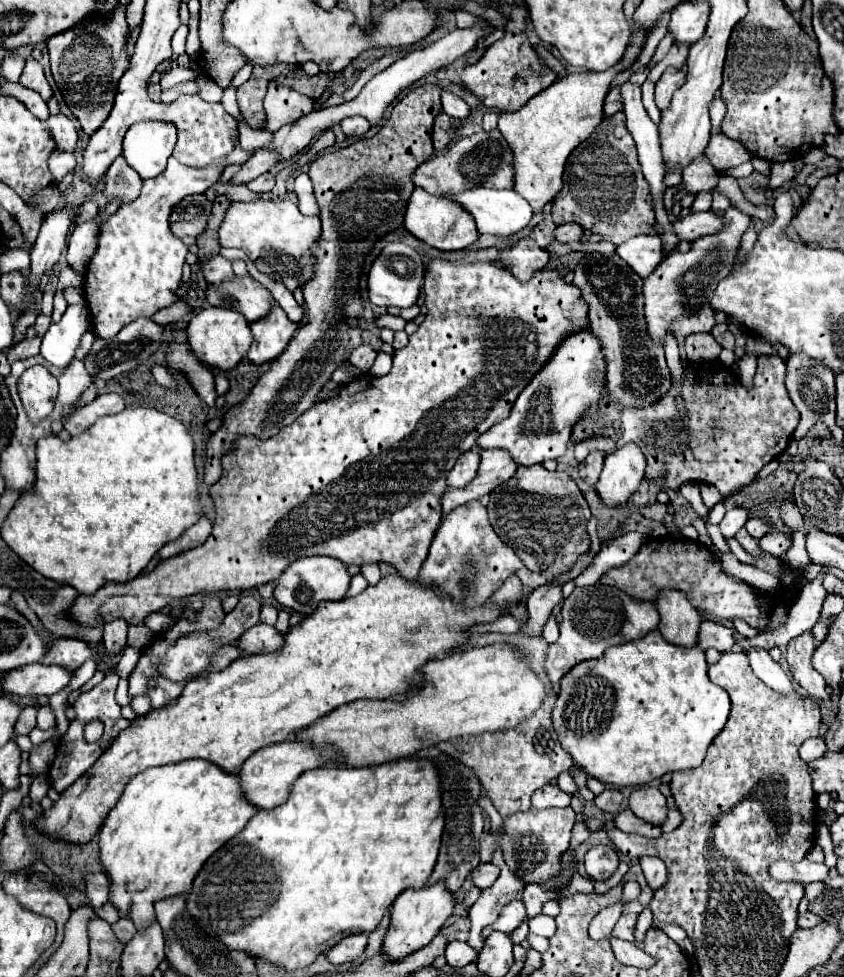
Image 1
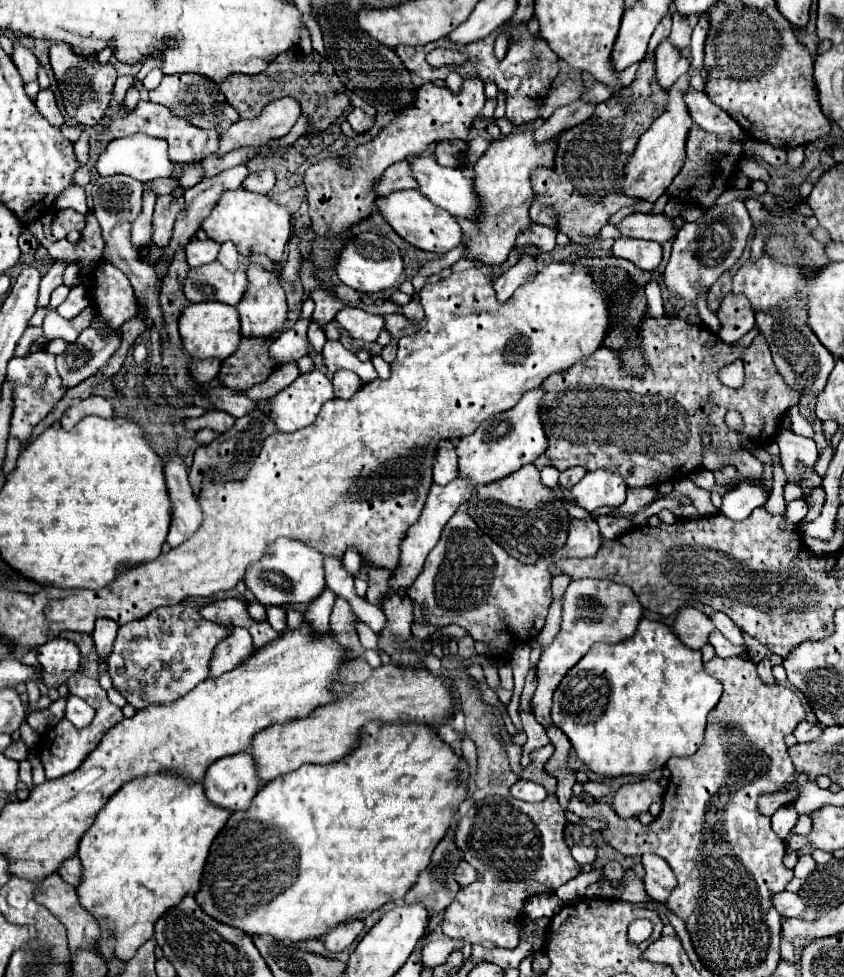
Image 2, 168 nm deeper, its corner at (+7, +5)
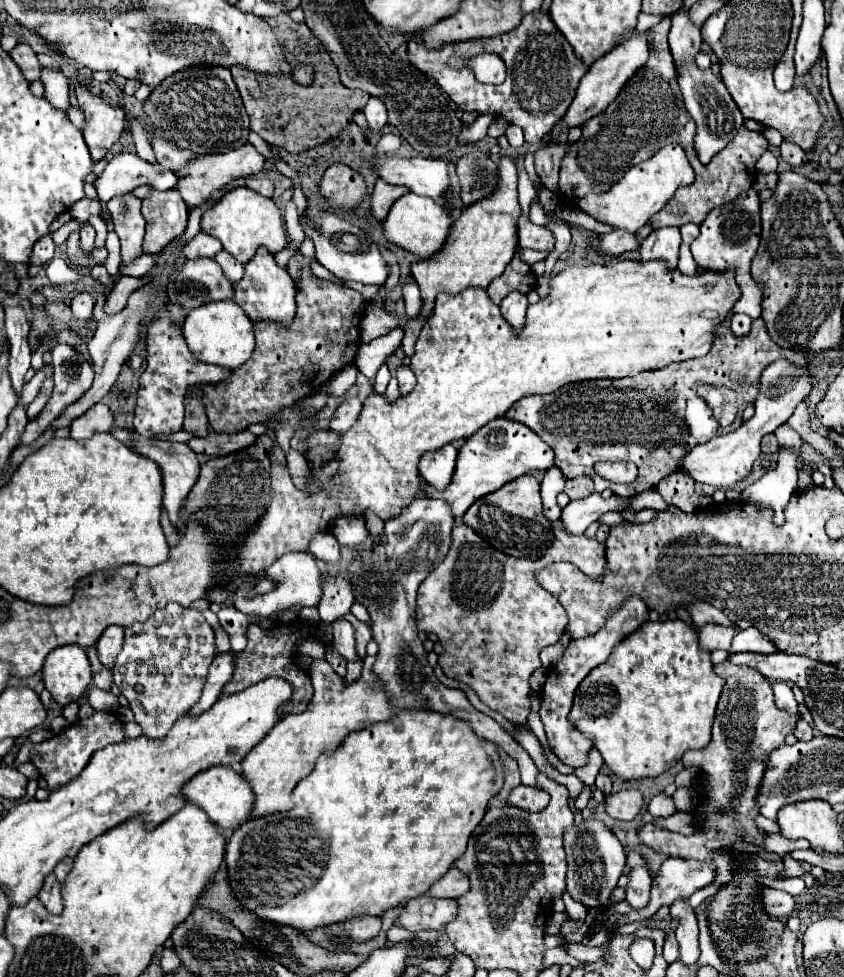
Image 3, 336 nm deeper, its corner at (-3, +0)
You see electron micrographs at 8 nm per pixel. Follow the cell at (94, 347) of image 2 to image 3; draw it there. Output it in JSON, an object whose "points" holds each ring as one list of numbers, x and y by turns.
{"points":[[59,344,59,346,55,346,51,350,51,354,53,354,53,366,55,366,55,388,53,388,53,394,51,394,47,406,41,410,41,414,35,420,29,420,29,424,27,424,27,428,25,428,23,436,21,436,23,444,33,442,41,432,45,432,47,426,61,414,61,410,65,406,73,404,73,402,77,402,85,394,85,390,89,390,89,386,93,382,93,368,91,368,91,364,87,364,83,360,83,354,79,354,75,348]]}

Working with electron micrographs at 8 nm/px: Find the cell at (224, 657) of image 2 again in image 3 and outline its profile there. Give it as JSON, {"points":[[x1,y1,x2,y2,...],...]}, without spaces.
{"points":[[231,652,217,654,209,666,209,674,207,674,207,682,203,686,201,698,195,706,189,708,187,714,203,714,205,710,209,710,209,706,213,706,213,702,217,702,225,682,229,682,231,676,233,676,233,654]]}

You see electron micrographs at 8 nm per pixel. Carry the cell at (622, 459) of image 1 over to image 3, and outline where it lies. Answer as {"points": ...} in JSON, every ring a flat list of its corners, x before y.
{"points":[[595,492,589,498,569,502,563,508,563,514,559,520,563,522,565,532,583,534,589,528,589,524,599,520,599,516,603,516,605,512,611,512,611,510,621,510,621,506,629,506,629,500,617,498,617,496,611,496,609,500,605,500,605,498,601,498,601,494]]}

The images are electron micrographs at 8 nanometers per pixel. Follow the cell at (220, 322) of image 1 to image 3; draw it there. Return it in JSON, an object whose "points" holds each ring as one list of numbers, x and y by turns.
{"points":[[233,300,209,302,209,304,203,304,195,310,191,310,183,324,183,336,187,340,191,354,197,360,201,360,205,364,217,364,217,366,223,366,229,370,245,364,255,348,253,322]]}

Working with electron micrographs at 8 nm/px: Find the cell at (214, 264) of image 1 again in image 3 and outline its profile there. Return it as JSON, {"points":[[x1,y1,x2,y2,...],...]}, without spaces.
{"points":[[199,232,183,244,183,254,187,258,213,258,221,250,221,242,205,232]]}

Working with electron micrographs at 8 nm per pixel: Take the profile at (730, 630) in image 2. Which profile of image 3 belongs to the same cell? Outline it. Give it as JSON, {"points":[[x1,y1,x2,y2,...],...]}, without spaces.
{"points":[[695,602,695,604,689,604,687,606,687,612,689,612,689,616,691,616,691,620,693,620,693,624,697,626,697,628,701,628,703,624,727,624,727,626,731,626,731,622,725,618,725,614,721,614,721,610,717,610,717,608,713,608,711,604,707,604,707,602]]}

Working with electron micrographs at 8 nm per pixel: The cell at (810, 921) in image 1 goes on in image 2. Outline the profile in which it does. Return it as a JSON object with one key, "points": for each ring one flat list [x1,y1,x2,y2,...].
{"points":[[789,891,773,895,773,905,781,917,801,917,805,911,801,897,797,893,789,893]]}

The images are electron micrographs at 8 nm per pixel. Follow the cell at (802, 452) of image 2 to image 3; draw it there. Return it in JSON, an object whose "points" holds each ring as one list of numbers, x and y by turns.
{"points":[[781,424,777,430,775,430,775,436,779,440,781,446,787,446,787,448,797,448,801,446,801,438,797,436,797,432,789,426,789,424]]}

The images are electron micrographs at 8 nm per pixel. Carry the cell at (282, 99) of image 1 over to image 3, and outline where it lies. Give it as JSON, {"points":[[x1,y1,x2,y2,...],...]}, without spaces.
{"points":[[245,144,245,146,241,146,237,150,231,150,231,152,225,152,225,154,197,156,187,166,183,166,179,170,173,170,177,174,177,178,179,178,175,190,181,194,181,198,185,200,185,204,189,208,195,208,195,206,203,204,213,190,223,188,231,180,247,178,247,176,257,176,263,170,263,164,265,164,265,158,251,144]]}

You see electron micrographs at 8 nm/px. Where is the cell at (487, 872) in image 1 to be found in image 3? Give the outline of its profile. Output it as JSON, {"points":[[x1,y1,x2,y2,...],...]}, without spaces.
{"points":[[451,868,429,888,427,894,433,898,459,898,467,890,469,890,469,880,465,880,465,874,461,874,461,870,457,868]]}

